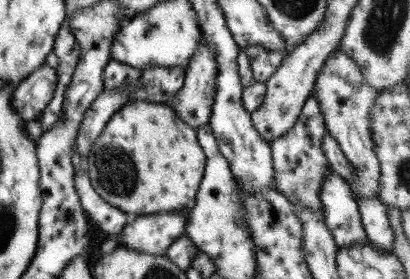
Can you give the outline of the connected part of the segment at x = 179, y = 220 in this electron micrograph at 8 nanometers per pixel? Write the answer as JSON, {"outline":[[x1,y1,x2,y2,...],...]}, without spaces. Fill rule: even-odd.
{"outline":[[186,211,156,213,154,217,138,217,119,234,119,245,146,254,165,255,178,238,184,236,188,223]]}

